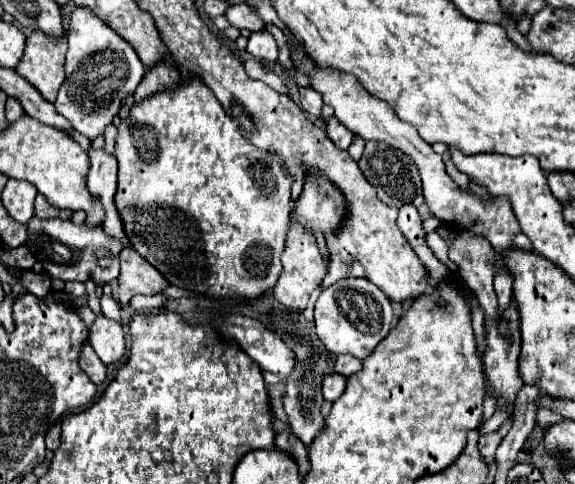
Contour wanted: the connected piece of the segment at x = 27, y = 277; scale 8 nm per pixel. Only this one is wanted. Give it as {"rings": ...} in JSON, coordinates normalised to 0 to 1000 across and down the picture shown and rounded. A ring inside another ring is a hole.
{"rings":[[[42,560],[38,564],[38,589],[59,605],[63,614],[80,614],[80,605],[90,605],[90,593],[87,593],[87,568],[80,560],[73,564],[56,564],[56,560]]]}

